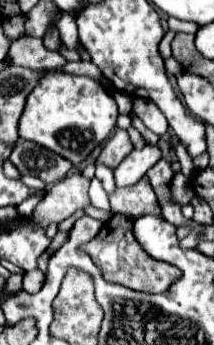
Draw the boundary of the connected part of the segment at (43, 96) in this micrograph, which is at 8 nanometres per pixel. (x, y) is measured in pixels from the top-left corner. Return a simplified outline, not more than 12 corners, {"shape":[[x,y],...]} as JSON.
{"shape":[[46,73],[18,135],[78,165],[116,129],[86,75]]}

